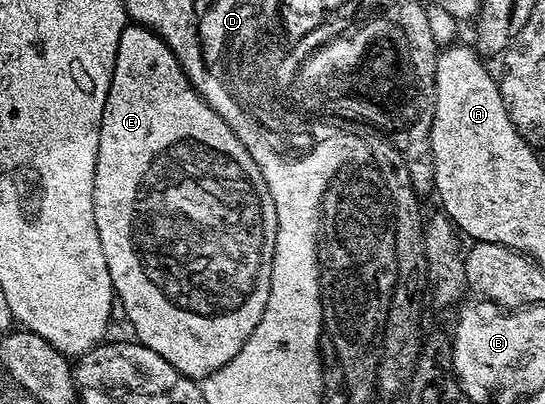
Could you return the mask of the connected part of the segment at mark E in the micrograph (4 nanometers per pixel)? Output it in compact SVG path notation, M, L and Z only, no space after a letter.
M136 24L126 25L123 36L119 36L118 42L119 52L115 56L113 79L111 80L111 88L107 92L107 104L103 108L103 120L99 128L99 156L95 164L95 184L93 185L95 228L99 228L99 244L103 244L103 256L107 256L107 272L111 272L111 284L115 291L116 301L119 303L120 309L121 306L125 309L125 314L129 317L129 322L133 325L134 332L137 333L134 334L136 341L143 343L147 348L151 348L151 352L159 352L159 356L163 356L163 360L167 360L167 364L171 364L171 368L175 368L183 376L194 380L204 380L208 374L213 374L219 368L223 368L223 364L231 361L235 356L235 352L239 352L239 348L243 348L243 344L247 344L251 332L255 332L255 324L259 324L259 320L267 308L267 296L271 288L271 268L275 265L273 260L275 236L277 235L275 200L271 200L271 192L267 188L267 180L263 180L263 172L259 172L259 164L255 164L255 160L251 160L251 152L247 152L247 148L243 148L239 136L235 136L235 132L231 132L231 128L227 128L223 116L219 116L215 112L215 108L211 108L201 99L197 89L189 83L189 77L183 72L175 52L171 52L169 45L155 31L148 30L146 26Z

